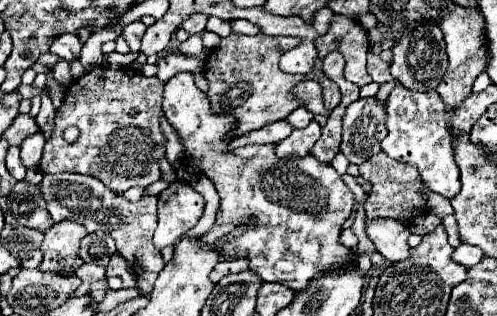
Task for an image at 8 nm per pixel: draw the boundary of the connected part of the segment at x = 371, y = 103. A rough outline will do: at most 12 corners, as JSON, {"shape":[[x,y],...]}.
{"shape":[[375,97],[347,107],[341,153],[361,165],[381,151],[385,107]]}

